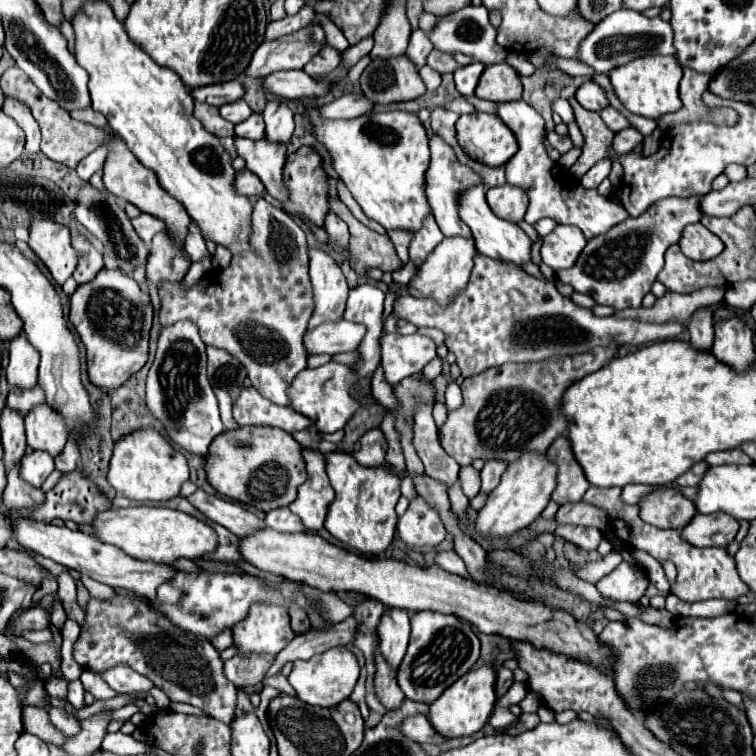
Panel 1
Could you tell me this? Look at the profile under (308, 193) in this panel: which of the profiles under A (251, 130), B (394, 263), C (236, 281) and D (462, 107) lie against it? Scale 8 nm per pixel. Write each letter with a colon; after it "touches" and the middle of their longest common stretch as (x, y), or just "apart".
A: apart
B: touches (328, 203)
C: touches (289, 214)
D: apart

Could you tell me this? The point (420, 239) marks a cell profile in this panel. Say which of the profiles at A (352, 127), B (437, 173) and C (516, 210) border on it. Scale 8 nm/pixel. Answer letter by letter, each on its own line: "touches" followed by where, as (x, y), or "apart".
A: touches (421, 222)
B: touches (437, 224)
C: apart

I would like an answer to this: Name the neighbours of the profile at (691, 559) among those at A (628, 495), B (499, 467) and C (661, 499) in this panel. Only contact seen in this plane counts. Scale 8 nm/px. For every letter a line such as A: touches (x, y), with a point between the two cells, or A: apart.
A: touches (625, 501)
B: apart
C: touches (653, 524)

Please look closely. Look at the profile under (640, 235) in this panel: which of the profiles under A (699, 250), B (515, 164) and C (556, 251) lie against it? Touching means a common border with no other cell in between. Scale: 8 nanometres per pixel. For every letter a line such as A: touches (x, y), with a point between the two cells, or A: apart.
A: touches (683, 229)
B: touches (609, 229)
C: touches (576, 260)

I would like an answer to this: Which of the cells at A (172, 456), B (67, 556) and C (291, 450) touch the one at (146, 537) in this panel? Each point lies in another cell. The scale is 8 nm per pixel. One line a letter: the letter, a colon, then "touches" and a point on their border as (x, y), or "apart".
A: touches (146, 502)
B: touches (126, 552)
C: apart

